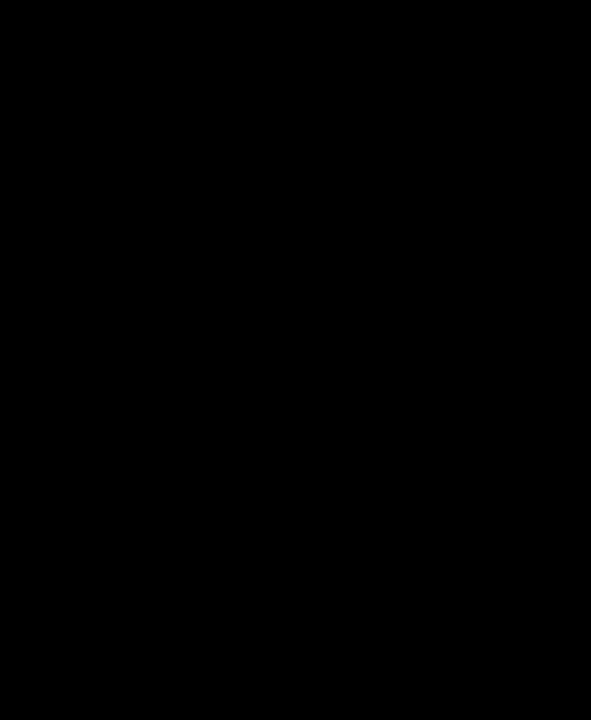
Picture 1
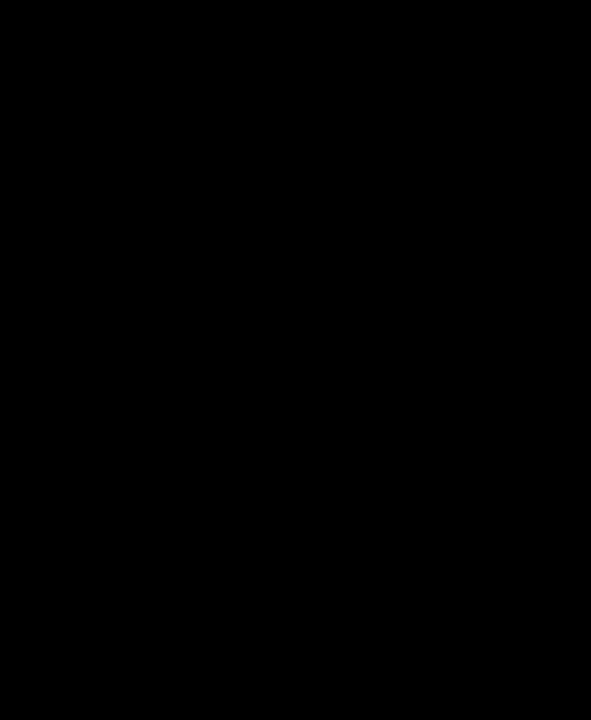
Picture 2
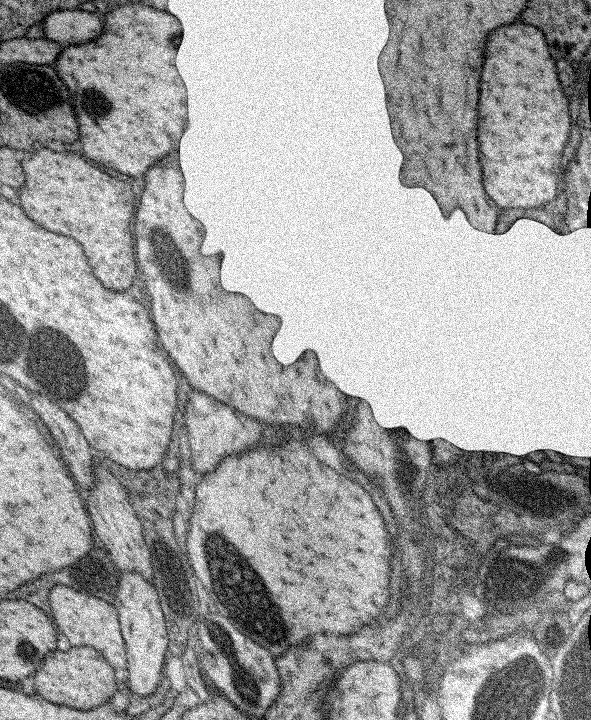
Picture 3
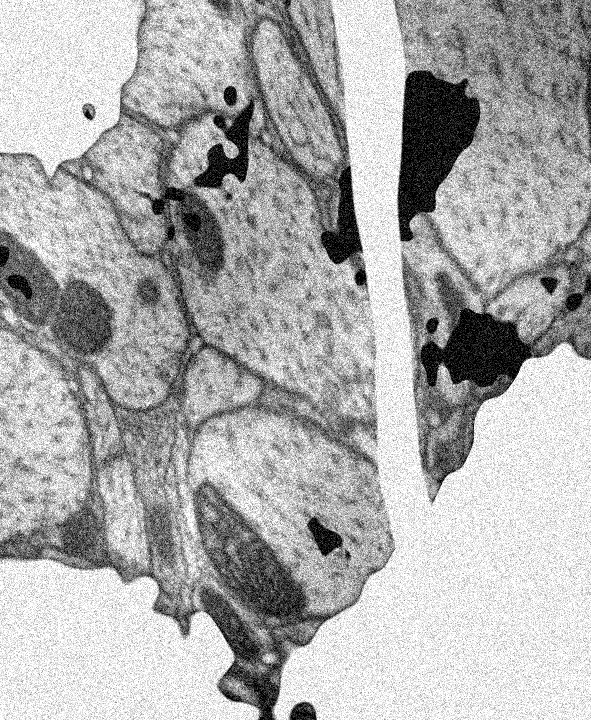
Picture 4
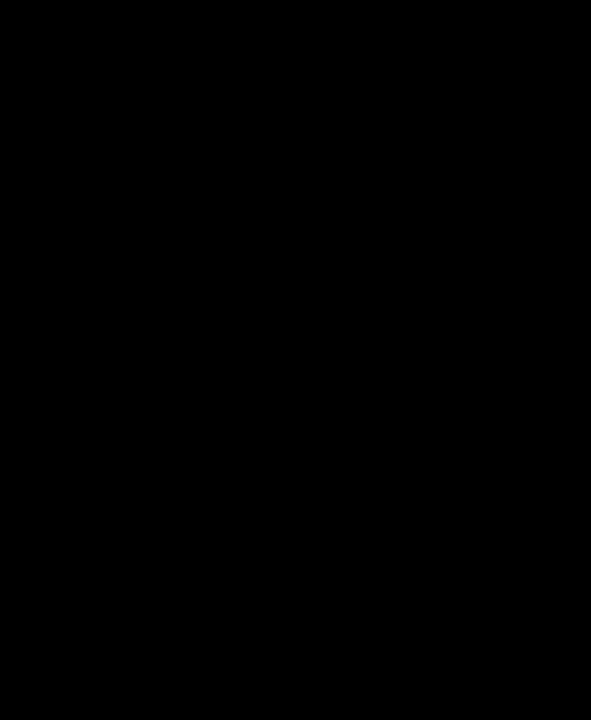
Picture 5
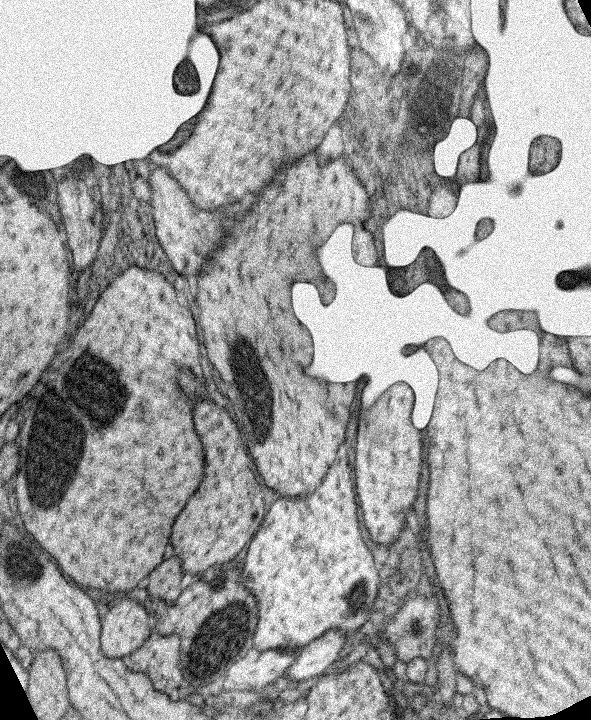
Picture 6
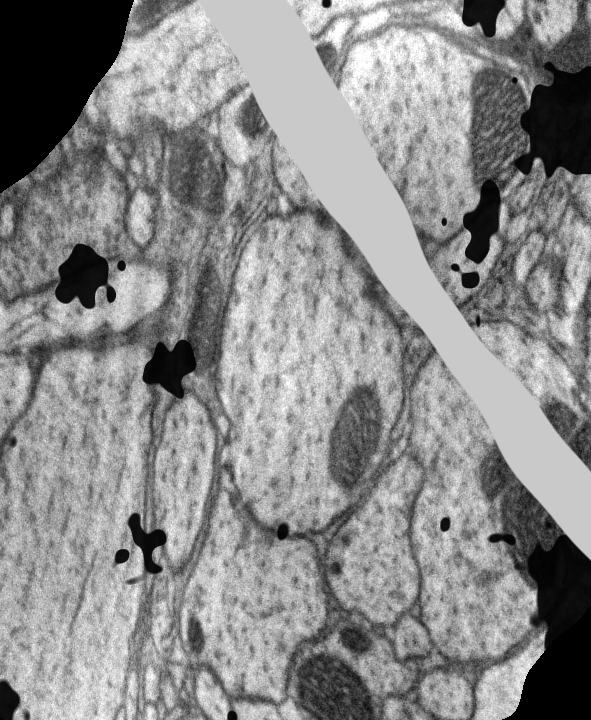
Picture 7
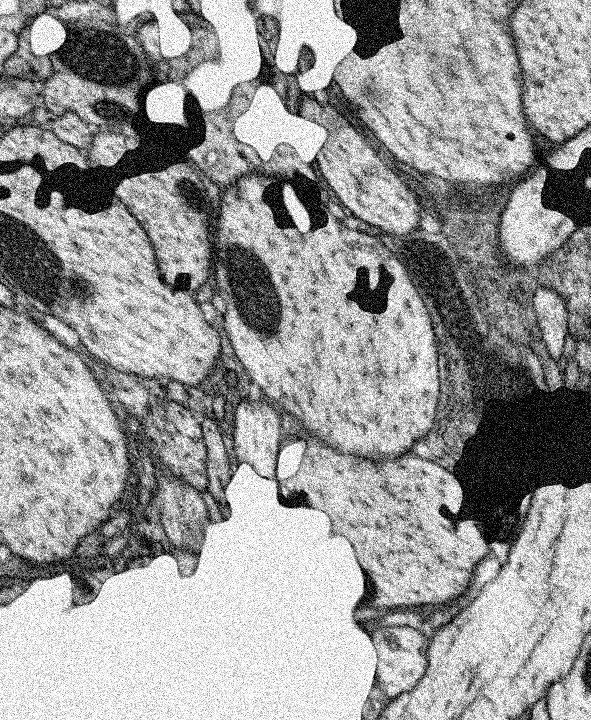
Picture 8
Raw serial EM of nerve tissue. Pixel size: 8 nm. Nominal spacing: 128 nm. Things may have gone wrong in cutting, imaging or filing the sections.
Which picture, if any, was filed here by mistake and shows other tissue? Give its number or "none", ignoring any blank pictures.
none

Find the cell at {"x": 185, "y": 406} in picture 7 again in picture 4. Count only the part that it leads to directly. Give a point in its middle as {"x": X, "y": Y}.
{"x": 297, "y": 110}

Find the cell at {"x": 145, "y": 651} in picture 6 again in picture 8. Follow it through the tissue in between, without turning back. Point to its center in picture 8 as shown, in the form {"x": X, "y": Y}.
{"x": 32, "y": 63}

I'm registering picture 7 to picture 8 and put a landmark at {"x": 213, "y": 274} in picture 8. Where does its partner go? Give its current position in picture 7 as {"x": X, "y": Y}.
{"x": 390, "y": 463}

